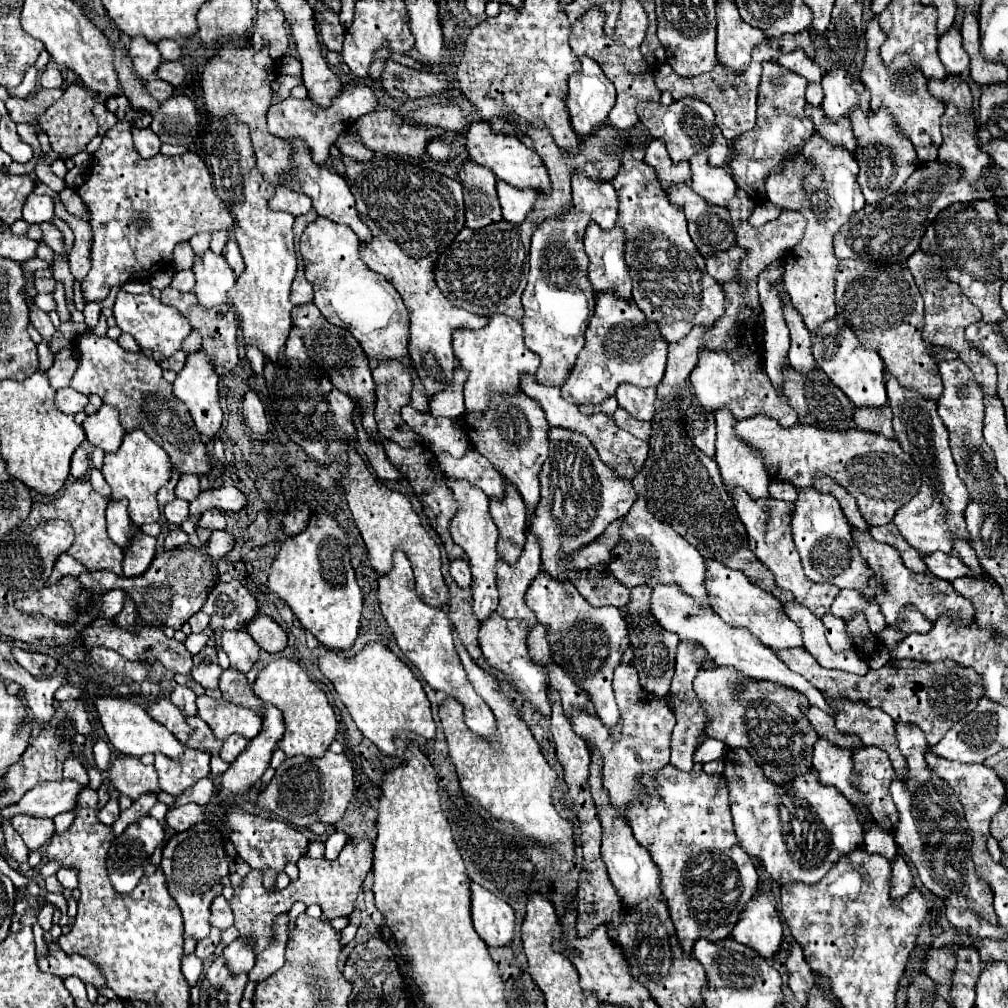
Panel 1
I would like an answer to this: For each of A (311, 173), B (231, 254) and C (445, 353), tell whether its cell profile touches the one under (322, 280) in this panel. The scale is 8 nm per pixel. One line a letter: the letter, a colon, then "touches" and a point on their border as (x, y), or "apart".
A: touches (342, 223)
B: apart
C: touches (400, 297)

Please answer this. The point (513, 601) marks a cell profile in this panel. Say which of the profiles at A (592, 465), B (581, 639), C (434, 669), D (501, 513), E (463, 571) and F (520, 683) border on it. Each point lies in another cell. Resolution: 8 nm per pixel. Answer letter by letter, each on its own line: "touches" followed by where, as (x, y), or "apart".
A: touches (539, 547)
B: touches (526, 602)
C: apart
D: touches (519, 555)
E: apart
F: touches (515, 618)

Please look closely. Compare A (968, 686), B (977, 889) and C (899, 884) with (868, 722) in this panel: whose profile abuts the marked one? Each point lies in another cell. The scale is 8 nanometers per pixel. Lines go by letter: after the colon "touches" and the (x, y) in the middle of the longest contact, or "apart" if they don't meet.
A: touches (867, 706)
B: touches (901, 754)
C: apart

